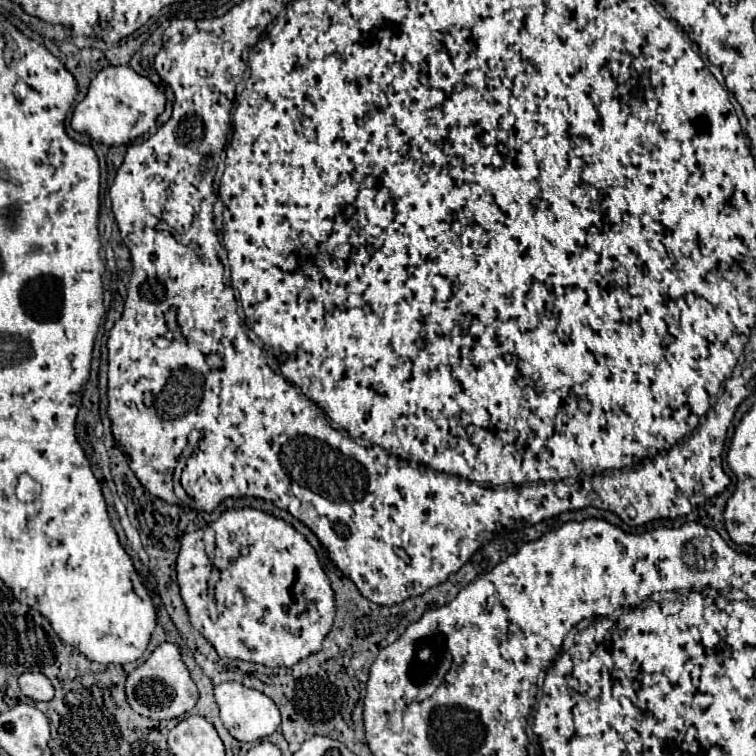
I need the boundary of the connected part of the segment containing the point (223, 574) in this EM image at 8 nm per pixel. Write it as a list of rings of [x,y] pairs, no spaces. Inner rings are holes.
[[[229,508],[229,510],[225,510],[213,522],[213,530],[215,530],[215,538],[217,538],[215,560],[213,562],[205,554],[205,546],[203,546],[203,540],[201,540],[201,536],[203,536],[201,530],[183,536],[181,550],[179,550],[179,556],[177,556],[177,584],[179,584],[179,590],[181,590],[181,598],[185,602],[185,608],[189,612],[191,626],[217,650],[217,654],[221,658],[239,658],[239,660],[247,660],[247,662],[255,662],[255,664],[263,664],[263,666],[271,666],[271,668],[281,668],[281,666],[293,666],[299,660],[303,660],[303,658],[319,652],[323,638],[329,634],[329,630],[333,626],[333,618],[335,618],[335,596],[333,596],[333,590],[331,590],[331,580],[325,574],[325,570],[321,568],[321,564],[319,564],[317,552],[305,540],[305,536],[301,532],[297,532],[283,518],[275,518],[275,516],[271,516],[267,512],[261,512],[261,510],[255,510],[255,508]],[[213,566],[219,570],[219,580],[217,580],[213,592],[209,592],[209,578],[211,578]]]

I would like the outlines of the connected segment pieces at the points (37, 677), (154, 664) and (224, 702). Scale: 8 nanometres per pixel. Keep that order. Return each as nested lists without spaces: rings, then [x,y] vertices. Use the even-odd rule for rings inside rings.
[[[25,672],[19,676],[19,688],[21,692],[35,700],[35,702],[47,702],[53,698],[53,686],[49,682],[47,676],[39,674],[39,672]]]
[[[159,644],[153,654],[141,664],[137,666],[133,672],[127,674],[127,682],[125,682],[125,694],[127,694],[127,702],[129,706],[147,718],[153,720],[171,720],[171,718],[179,718],[185,712],[189,712],[197,698],[197,686],[189,676],[187,666],[181,660],[179,648],[175,644]]]
[[[225,682],[225,684],[215,686],[215,700],[221,710],[221,722],[225,724],[229,734],[239,742],[259,742],[259,740],[271,736],[281,724],[277,706],[265,694],[245,688],[243,684]]]

